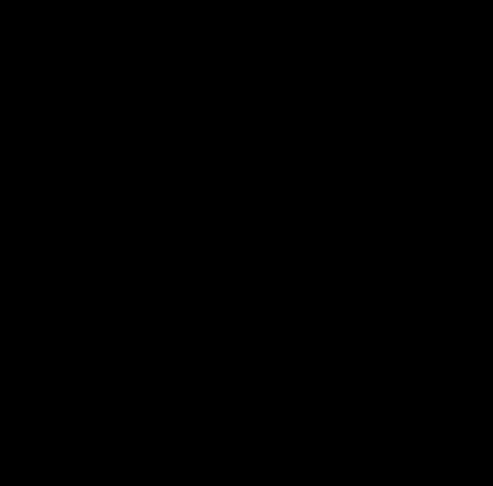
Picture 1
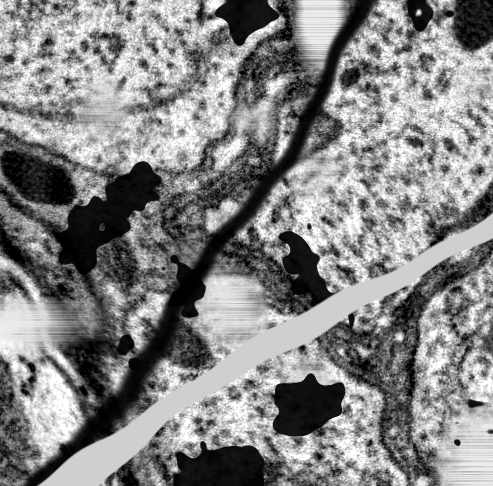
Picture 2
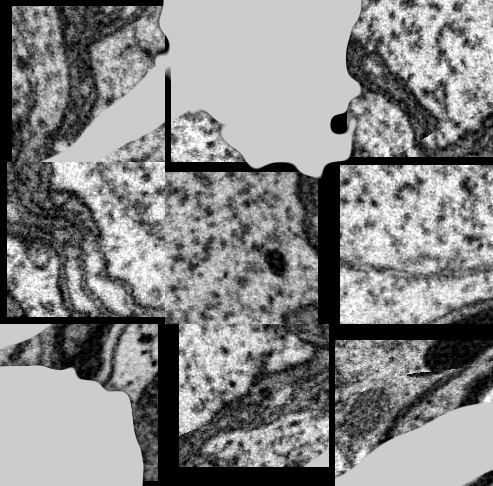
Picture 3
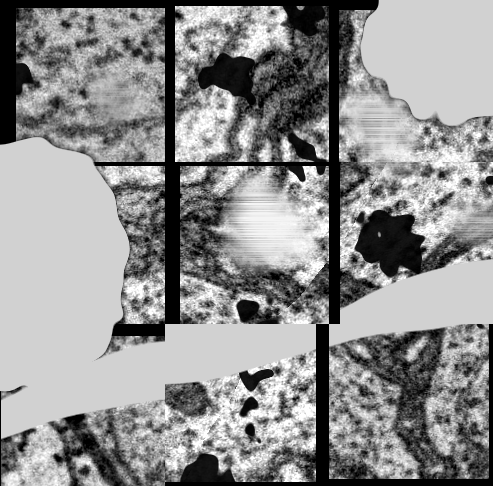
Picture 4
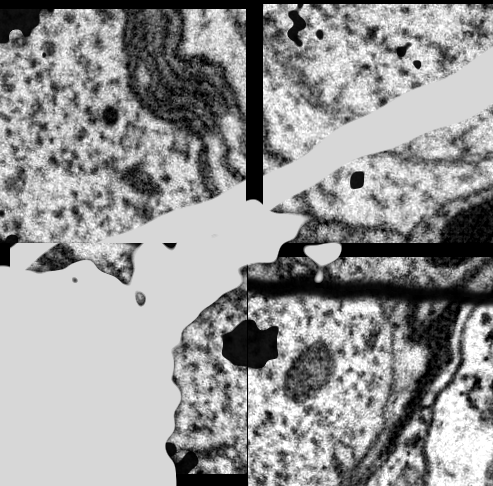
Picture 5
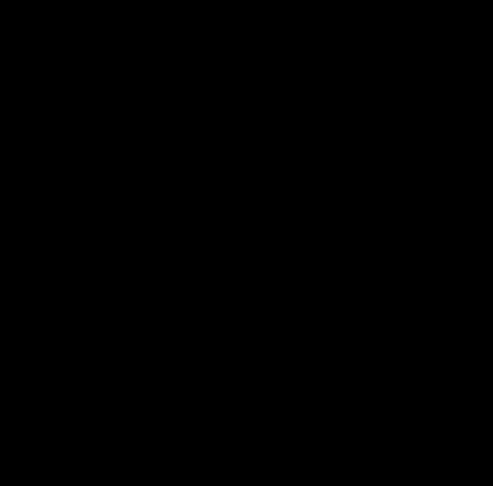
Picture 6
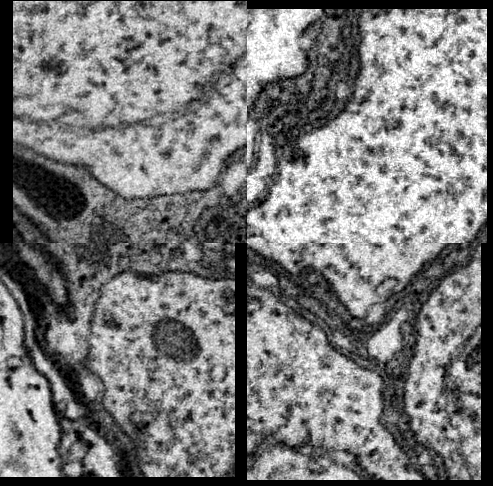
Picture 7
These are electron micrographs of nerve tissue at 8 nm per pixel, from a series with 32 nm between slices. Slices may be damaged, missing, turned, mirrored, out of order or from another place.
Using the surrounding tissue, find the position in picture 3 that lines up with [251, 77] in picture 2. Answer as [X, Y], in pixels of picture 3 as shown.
[89, 226]

